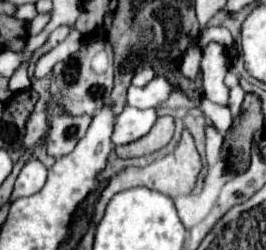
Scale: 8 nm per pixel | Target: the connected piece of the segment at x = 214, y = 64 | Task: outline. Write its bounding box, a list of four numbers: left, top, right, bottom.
[200,41,230,105]

